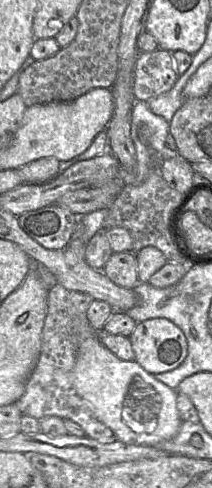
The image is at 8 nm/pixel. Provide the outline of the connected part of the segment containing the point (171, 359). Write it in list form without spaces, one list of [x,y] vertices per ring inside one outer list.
[[[165,318],[137,323],[129,340],[135,353],[135,361],[149,374],[176,369],[188,354],[184,333]]]

